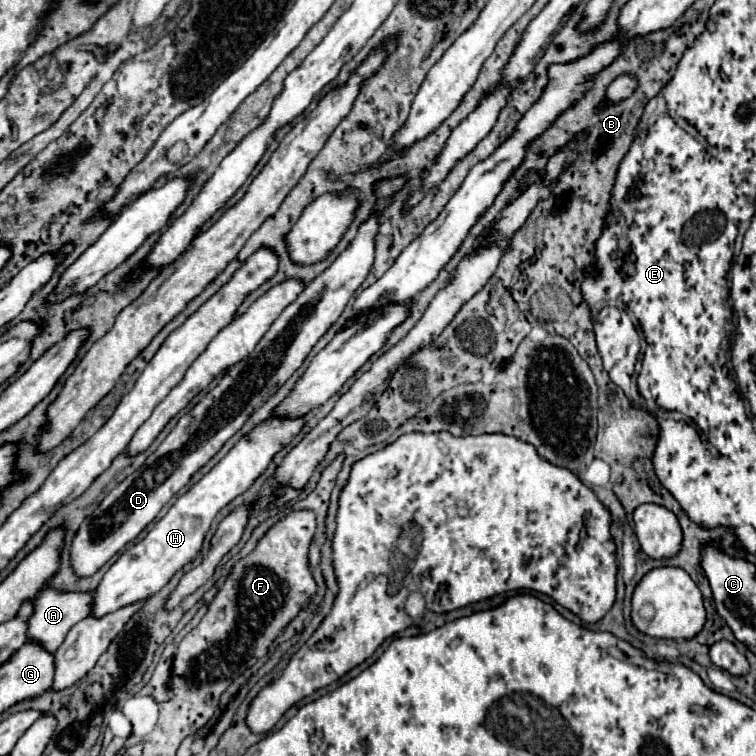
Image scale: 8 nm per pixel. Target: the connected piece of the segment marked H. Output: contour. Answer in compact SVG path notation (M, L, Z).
M267 418L257 428L253 428L249 434L245 434L233 446L233 450L213 466L213 470L209 474L205 474L183 496L177 498L177 502L147 532L147 536L143 540L139 540L137 544L127 548L117 558L117 562L105 572L105 576L99 582L99 586L95 588L95 594L91 600L91 616L101 618L127 604L145 600L151 594L159 592L179 568L183 568L187 562L191 562L199 554L205 532L209 530L217 512L225 504L229 504L235 496L243 494L255 482L255 478L265 472L273 454L277 450L281 450L285 444L289 444L291 438L301 430L303 424L305 424L305 420L293 420L293 424L269 424L269 418Z

